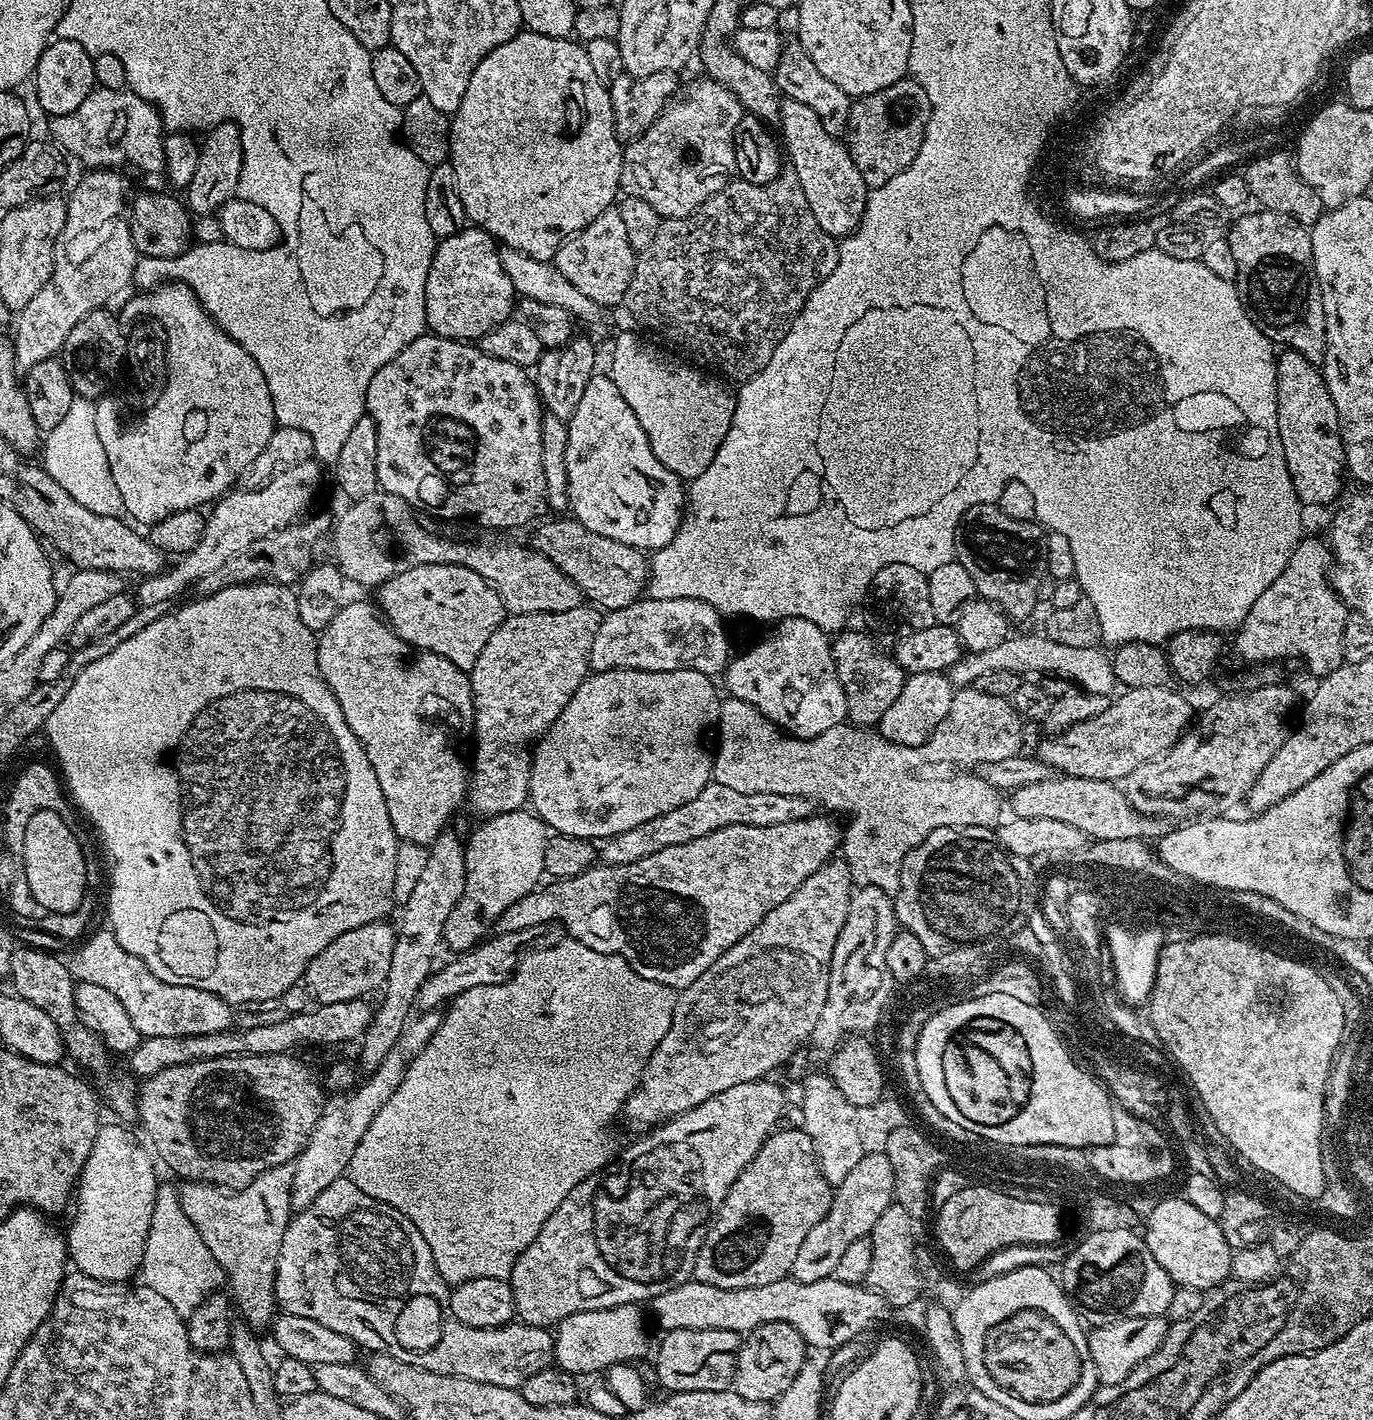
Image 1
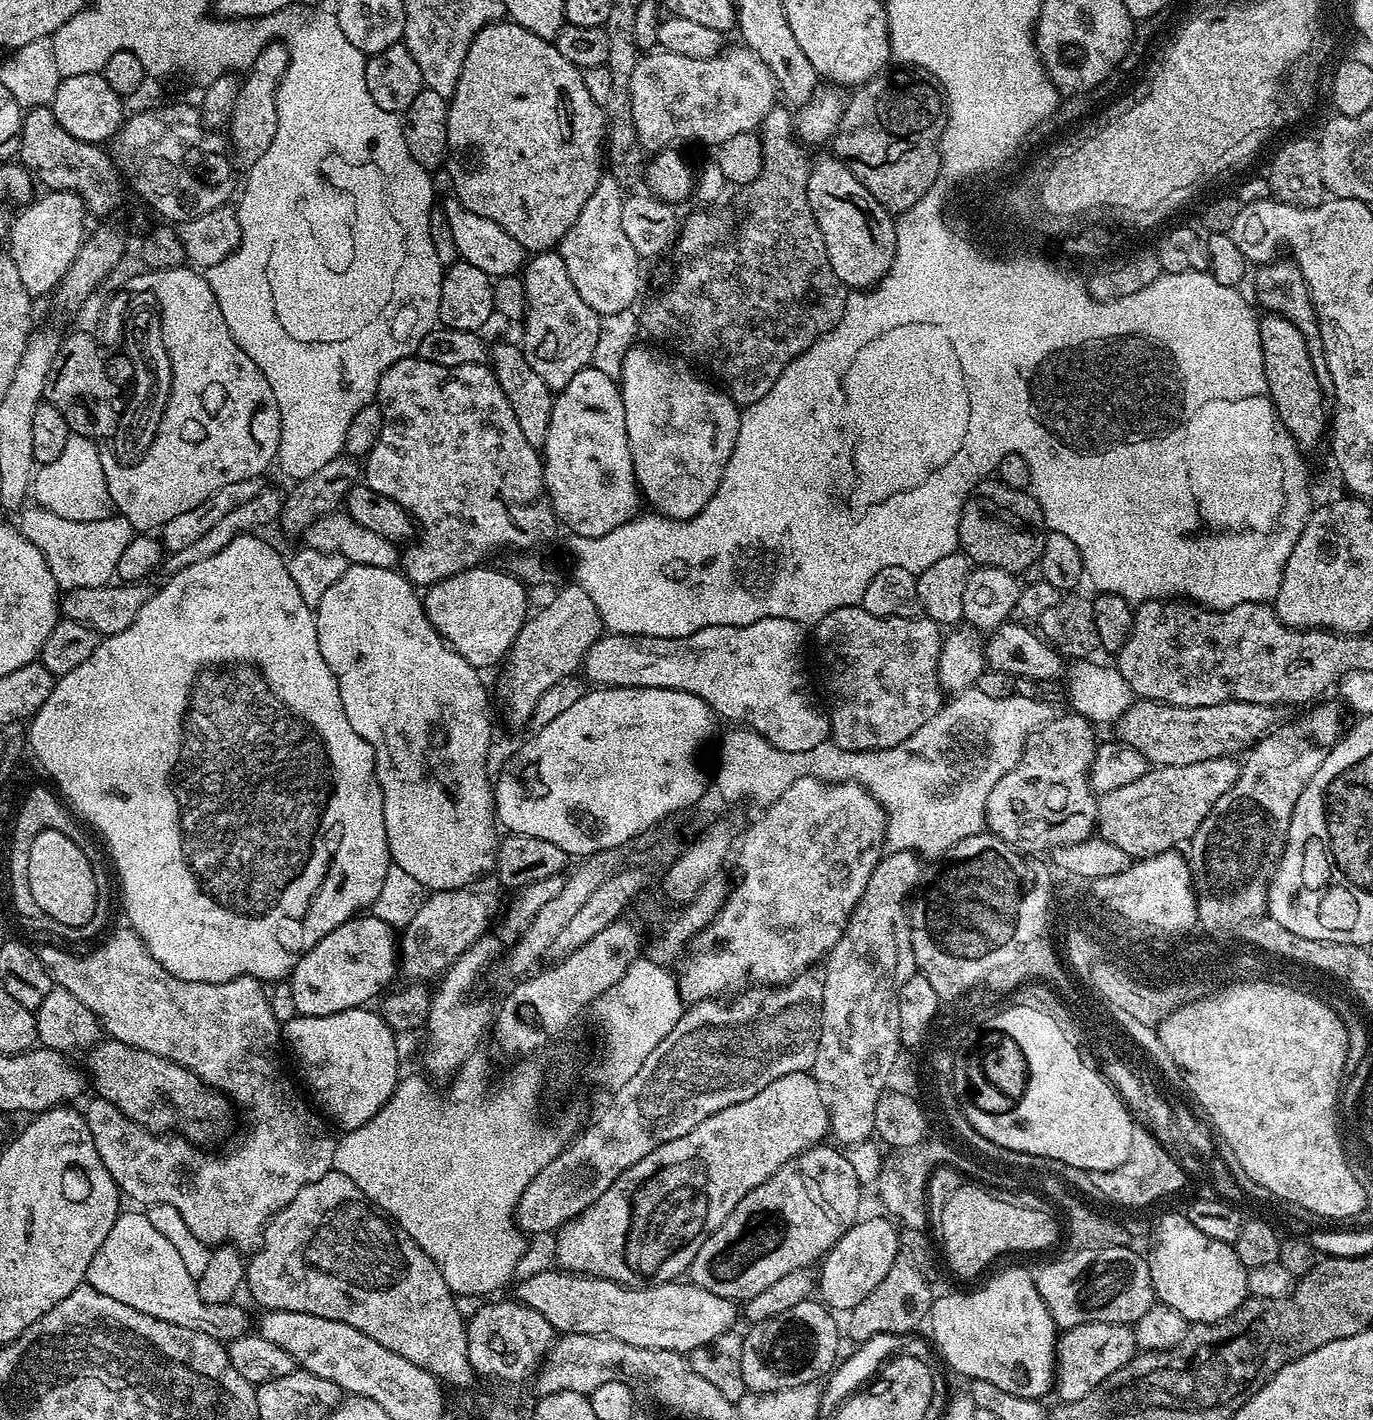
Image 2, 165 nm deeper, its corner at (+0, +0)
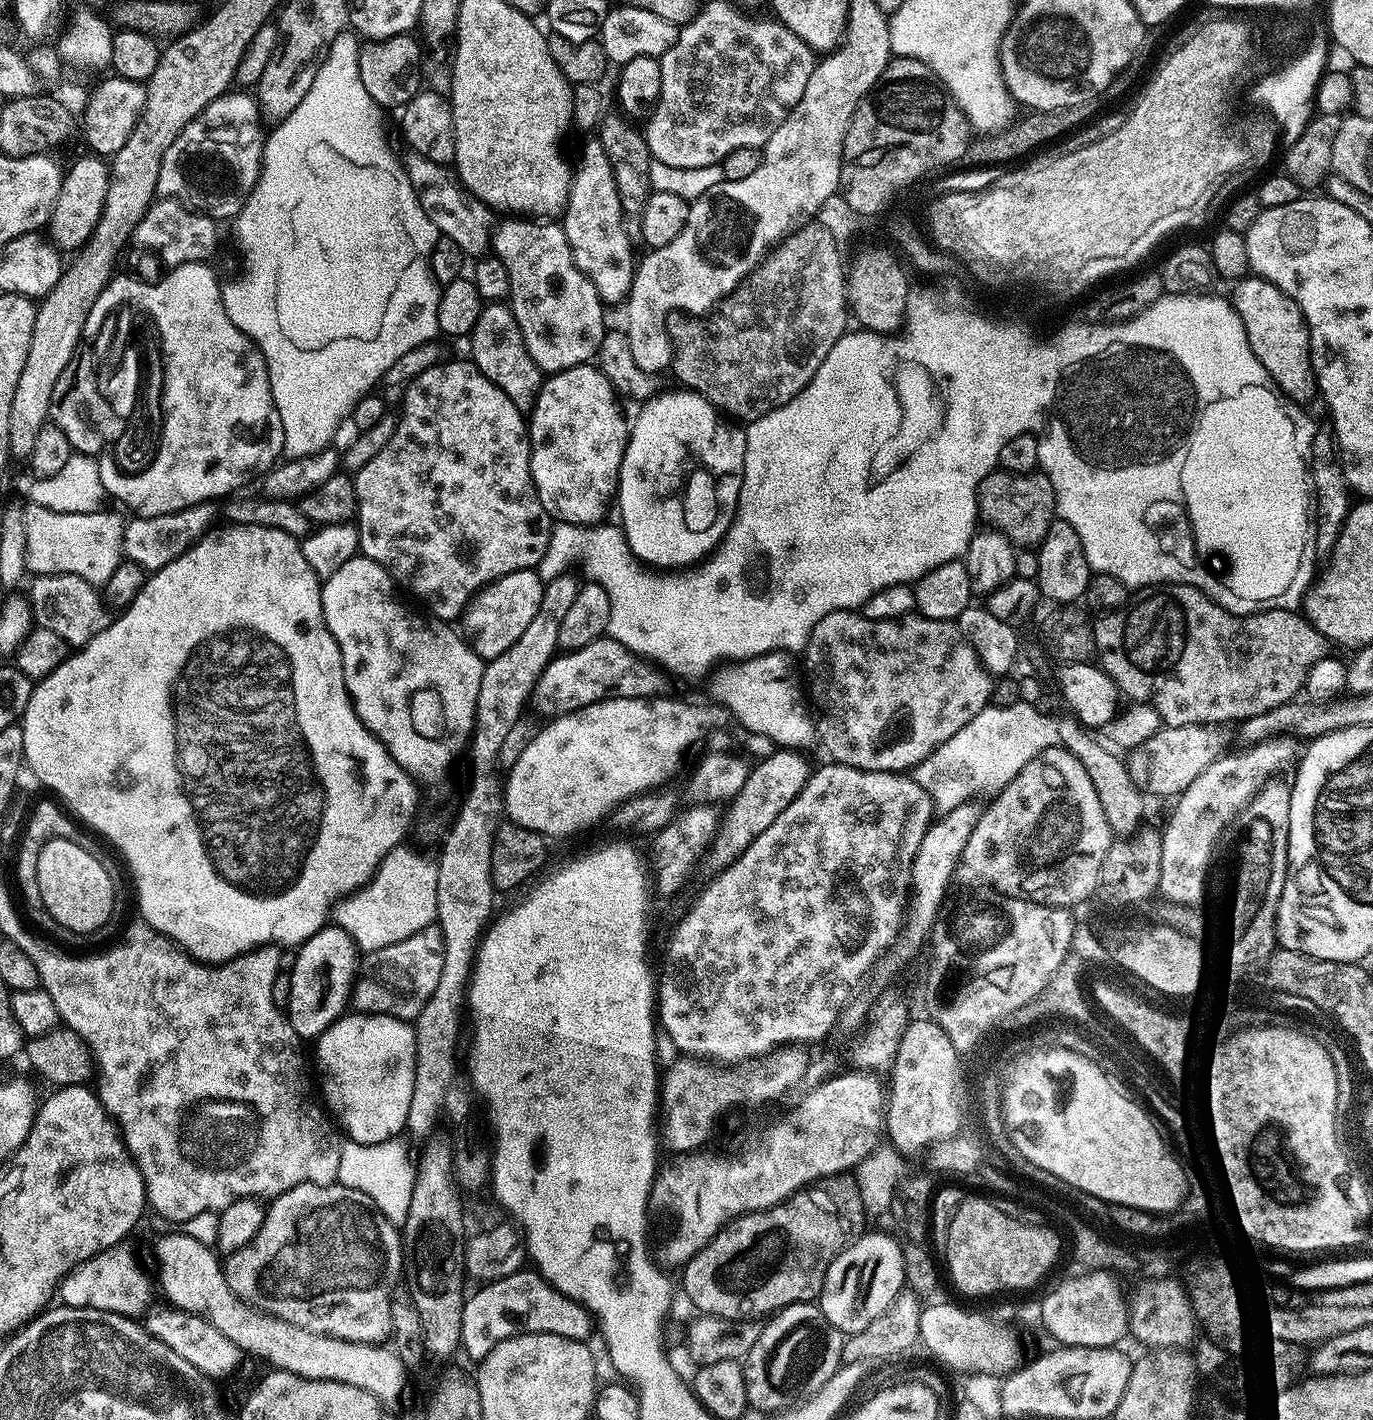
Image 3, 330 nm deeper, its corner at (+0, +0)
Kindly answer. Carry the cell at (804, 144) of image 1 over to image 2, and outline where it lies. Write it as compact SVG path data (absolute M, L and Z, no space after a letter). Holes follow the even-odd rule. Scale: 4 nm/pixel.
M827 155L809 167L807 201L835 276L846 288L867 290L875 287L892 265L897 244L896 220L840 159Z

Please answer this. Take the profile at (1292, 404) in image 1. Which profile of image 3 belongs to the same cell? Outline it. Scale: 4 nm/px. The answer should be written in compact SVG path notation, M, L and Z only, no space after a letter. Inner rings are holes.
M1255 274L1235 285L1236 293L1230 296L1235 315L1242 318L1250 350L1268 371L1272 383L1295 404L1307 405L1307 400L1317 399L1316 375L1312 369L1312 351L1308 337L1308 323L1302 310L1278 286Z

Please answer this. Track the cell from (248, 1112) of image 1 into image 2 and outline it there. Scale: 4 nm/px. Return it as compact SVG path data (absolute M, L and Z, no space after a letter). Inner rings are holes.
M111 1038L87 1049L86 1076L97 1097L108 1100L126 1118L157 1134L179 1134L195 1144L207 1144L219 1132L224 1116L229 1112L229 1099L212 1089L181 1064L126 1046Z

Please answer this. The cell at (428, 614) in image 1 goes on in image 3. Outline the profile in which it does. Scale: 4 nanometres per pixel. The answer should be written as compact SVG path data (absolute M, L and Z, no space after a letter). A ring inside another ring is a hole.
M536 568L518 570L514 574L506 574L492 584L486 584L471 600L462 613L462 621L468 627L472 650L479 654L481 660L487 662L498 658L498 654L506 654L518 638L530 626L534 614L538 614L538 605L542 603L545 581L541 580Z

